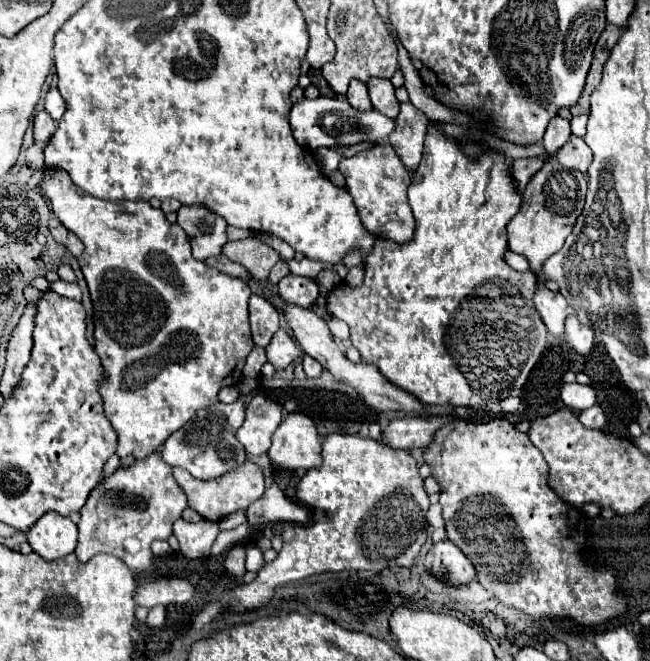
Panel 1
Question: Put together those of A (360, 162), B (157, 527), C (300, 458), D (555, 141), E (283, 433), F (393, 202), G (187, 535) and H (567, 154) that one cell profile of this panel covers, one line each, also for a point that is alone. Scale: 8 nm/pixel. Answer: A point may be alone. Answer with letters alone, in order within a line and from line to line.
A F
B
C E
D
G
H

